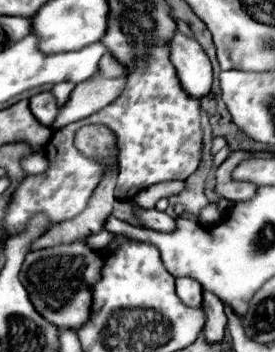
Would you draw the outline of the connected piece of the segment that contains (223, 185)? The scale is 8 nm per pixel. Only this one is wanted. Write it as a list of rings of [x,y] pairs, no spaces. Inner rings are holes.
[[[244,151],[232,153],[220,165],[220,169],[216,171],[216,193],[220,193],[222,199],[248,201],[248,199],[252,199],[256,195],[258,185],[254,185],[250,181],[236,181],[236,179],[232,179],[232,171],[240,165],[240,161],[246,159],[246,155],[250,155],[250,153],[244,153]]]

